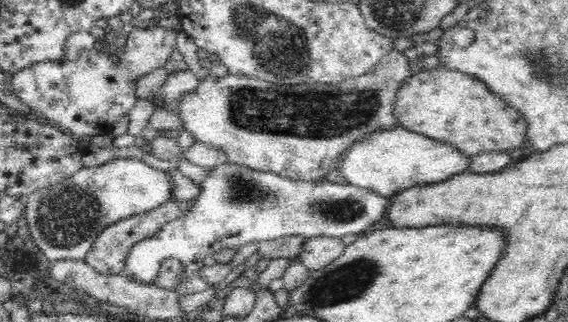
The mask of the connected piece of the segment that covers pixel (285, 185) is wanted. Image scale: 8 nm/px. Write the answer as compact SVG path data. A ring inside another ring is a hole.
M225 165L214 170L214 177L201 183L203 191L199 197L195 198L197 207L187 213L183 219L177 219L164 227L157 236L138 244L129 257L127 270L135 276L139 276L141 283L150 283L154 275L158 272L164 259L169 256L181 258L185 264L185 277L198 273L203 267L202 260L206 255L212 255L220 247L235 247L235 245L245 245L251 241L265 241L278 239L289 235L303 235L311 238L342 238L349 234L365 235L367 229L373 225L379 225L387 219L389 207L391 207L391 197L379 195L370 189L359 186L343 186L341 184L323 181L323 183L313 183L312 181L291 181L274 174L263 174L249 170L247 167L235 165Z

